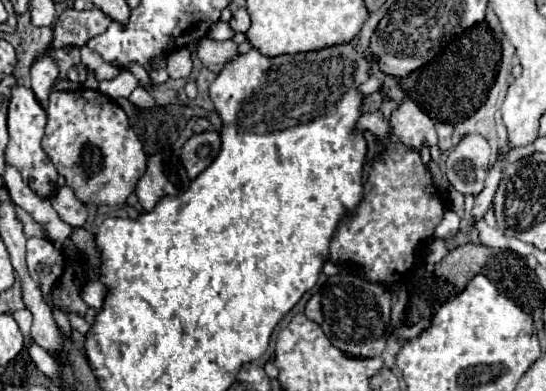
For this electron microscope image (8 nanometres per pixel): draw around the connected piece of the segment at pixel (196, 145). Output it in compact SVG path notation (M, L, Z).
M205 131L193 135L181 151L181 161L187 169L187 175L195 179L201 171L205 171L215 157L219 155L221 149L221 135L219 131Z

